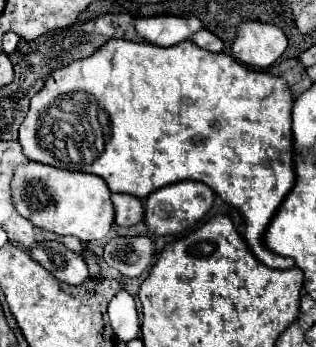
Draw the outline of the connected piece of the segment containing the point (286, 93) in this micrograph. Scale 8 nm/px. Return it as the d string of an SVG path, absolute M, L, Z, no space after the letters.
M112 39L110 43L100 47L94 55L90 55L86 59L78 59L78 61L70 63L68 67L56 69L48 77L44 89L38 95L34 95L32 101L30 101L30 111L28 111L26 119L20 125L18 141L20 141L24 153L30 161L46 163L46 165L60 167L60 169L94 173L94 175L98 175L106 181L106 185L112 193L128 193L128 195L134 195L138 199L146 199L152 191L156 191L164 185L170 185L170 183L184 181L184 179L202 181L202 183L210 185L214 189L214 193L222 197L222 201L226 201L236 211L240 211L240 215L244 217L244 225L246 225L244 239L250 245L252 253L264 265L268 265L272 269L290 269L290 267L294 267L294 259L278 257L272 251L266 251L266 247L262 247L262 237L264 237L266 227L272 221L274 213L278 211L280 203L284 201L284 197L290 193L290 189L296 183L294 139L292 139L292 103L294 103L294 95L292 95L290 85L284 79L274 77L266 71L248 69L248 67L244 67L242 63L238 63L234 57L230 57L226 53L208 53L204 49L198 49L198 45L192 43L192 41L182 41L174 47L158 47L158 45L152 45L152 43L134 43L134 41Z

